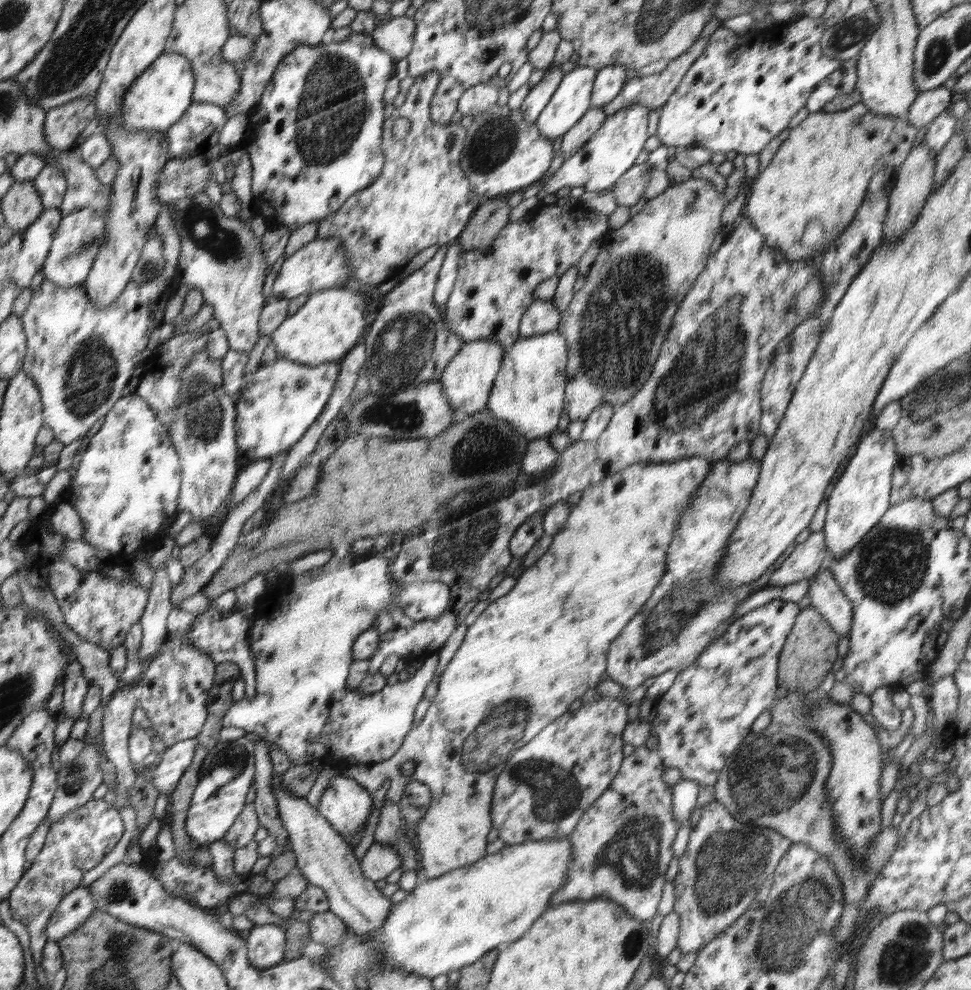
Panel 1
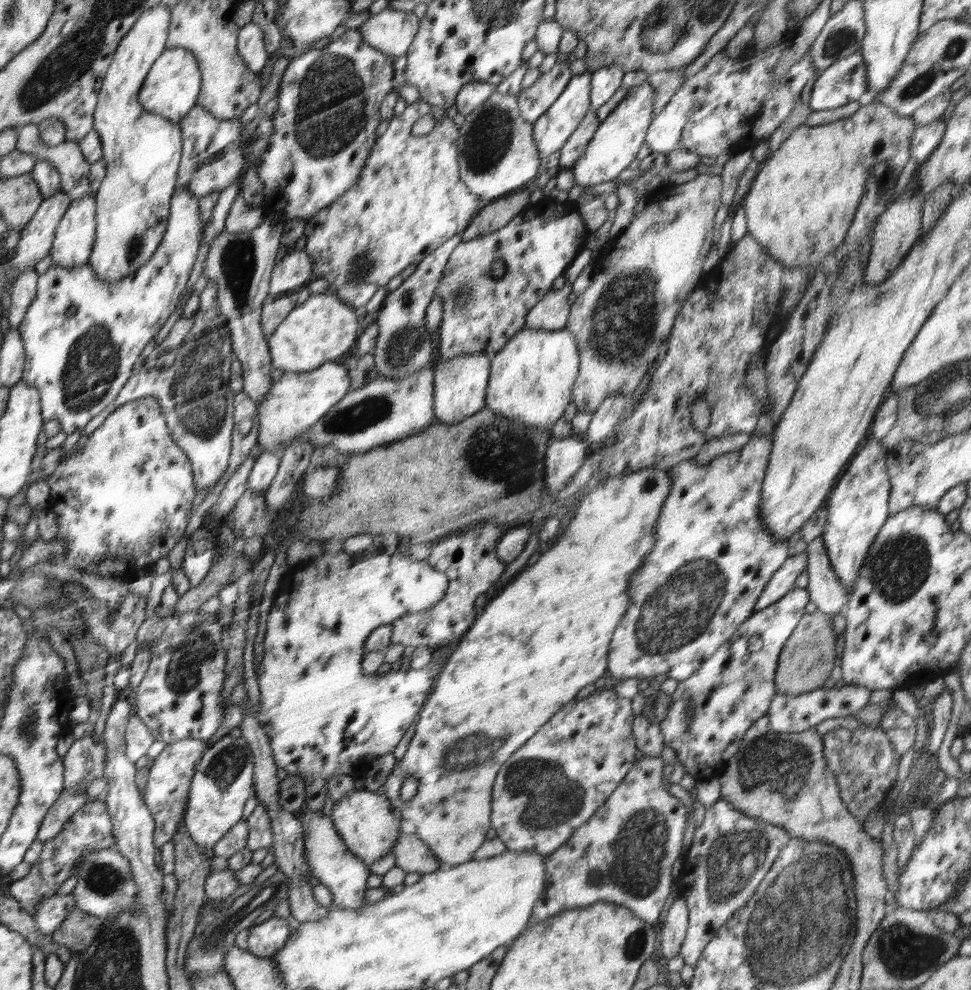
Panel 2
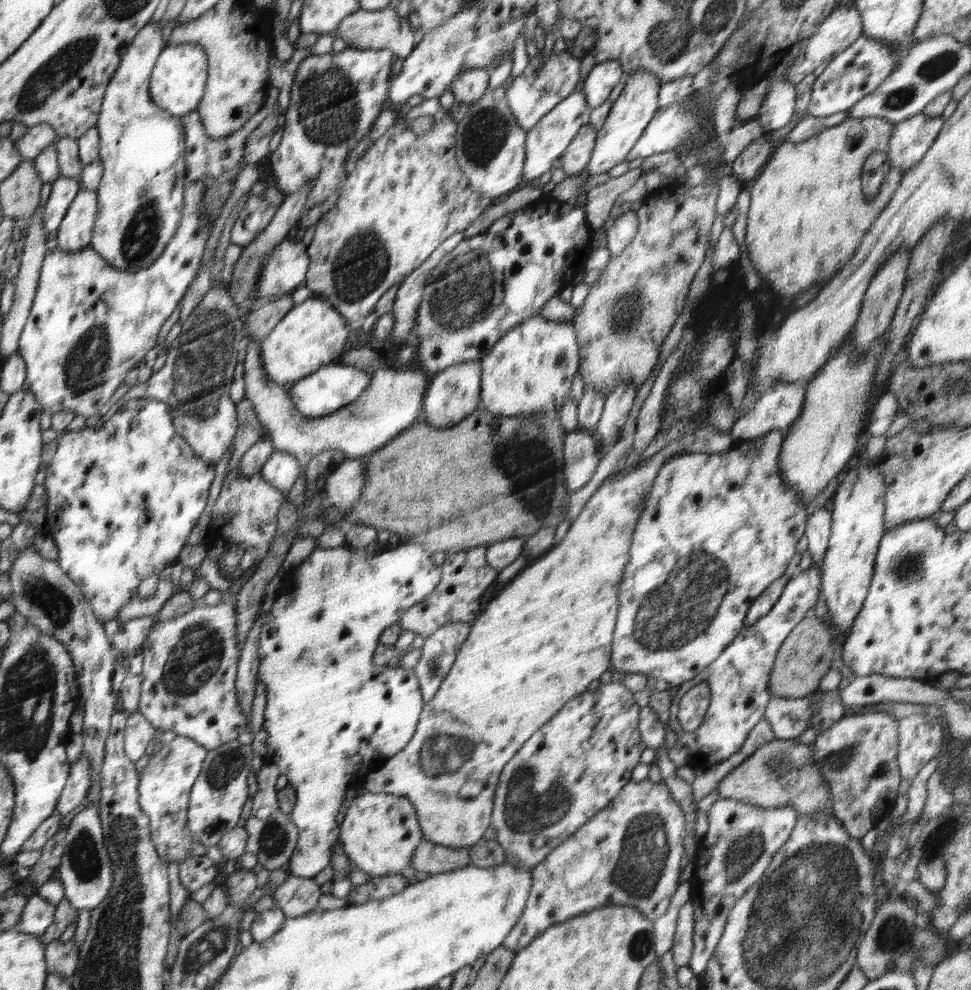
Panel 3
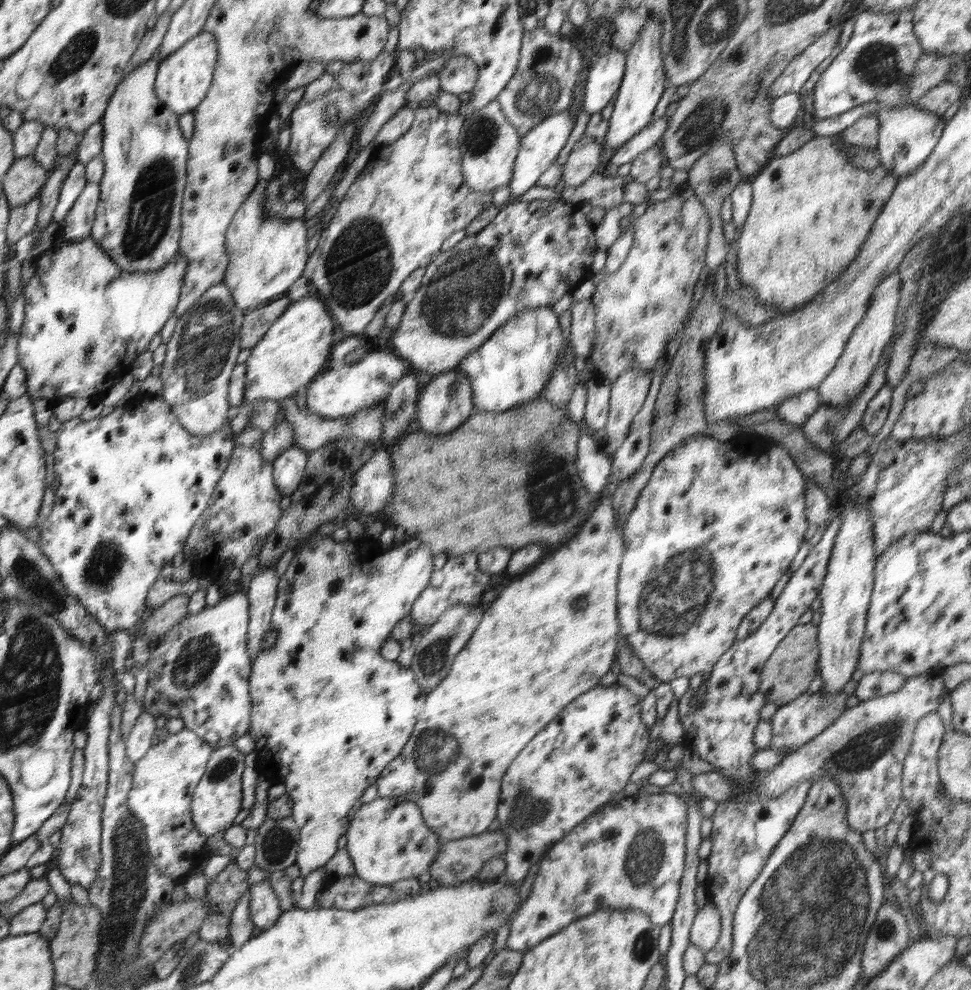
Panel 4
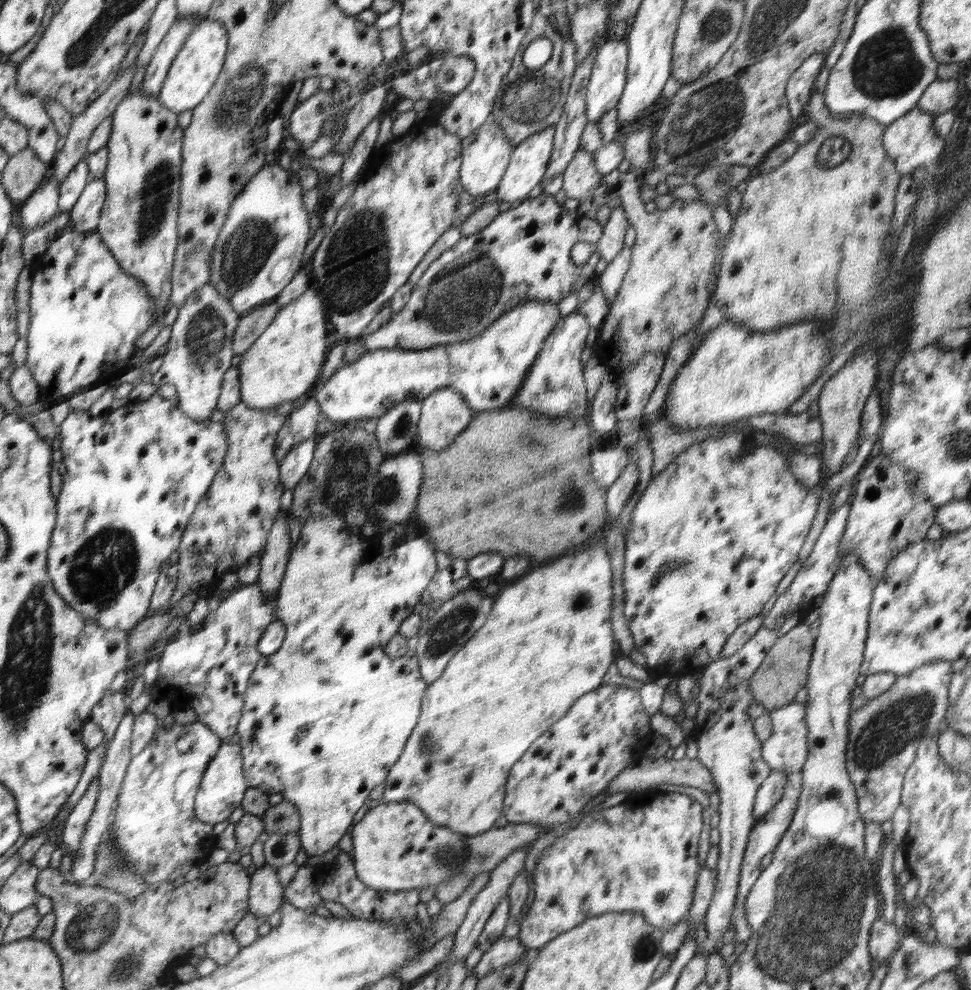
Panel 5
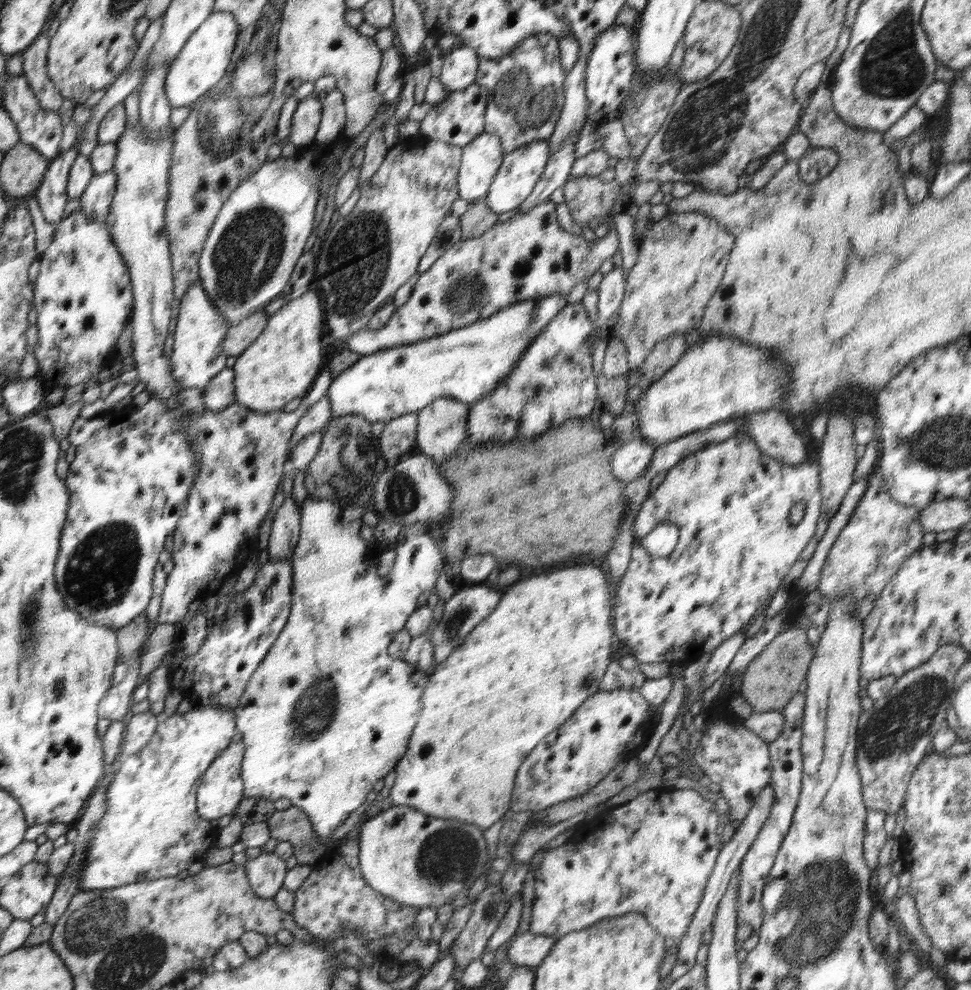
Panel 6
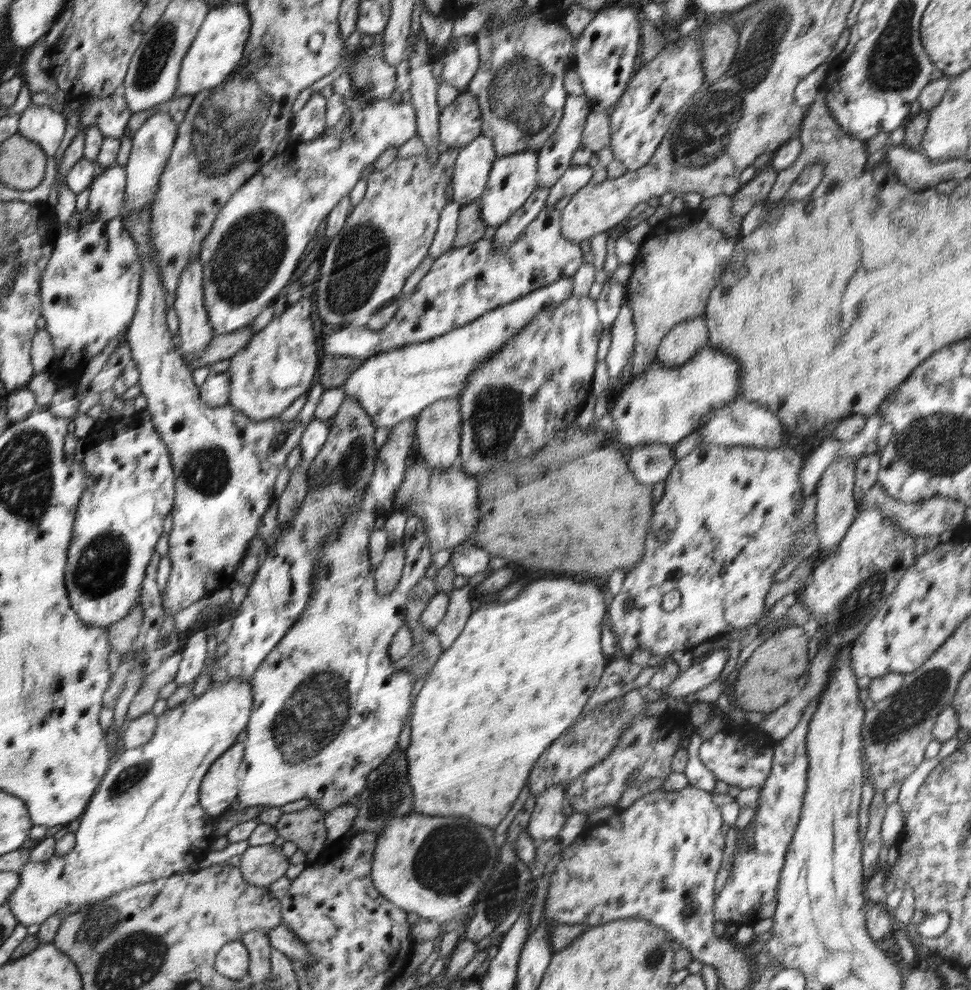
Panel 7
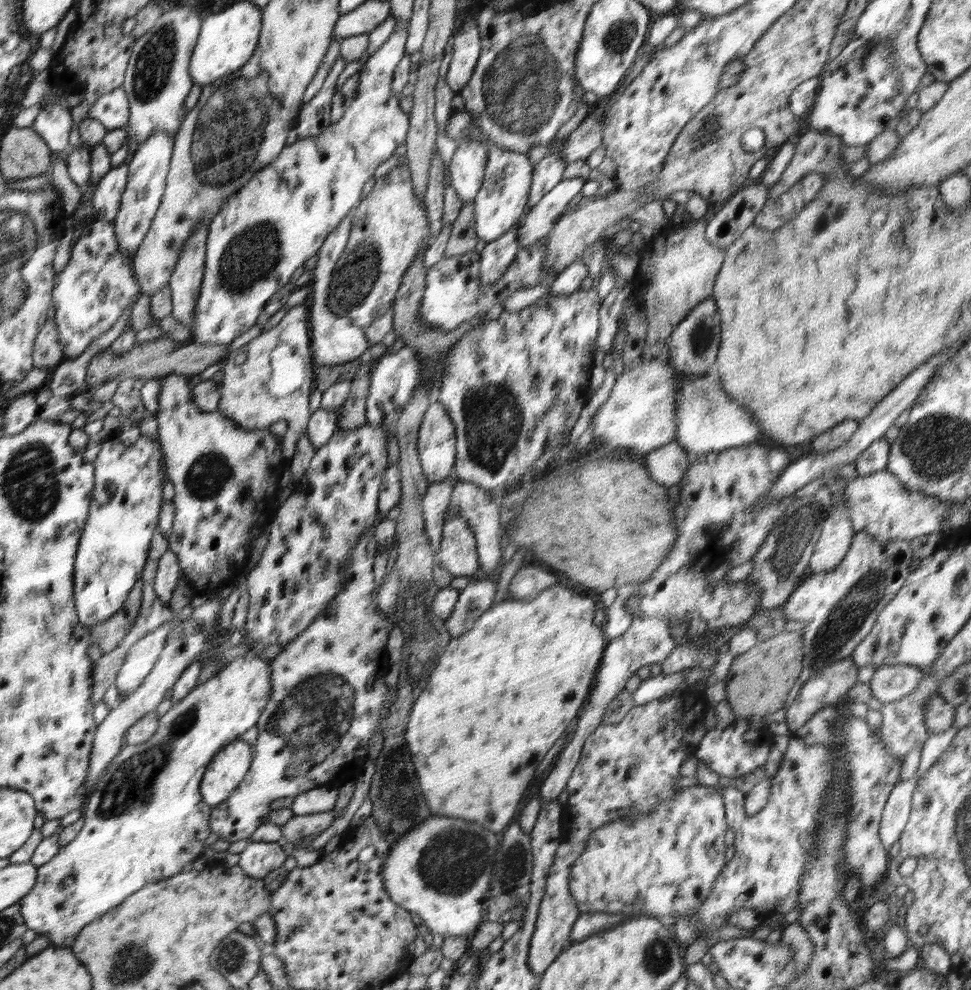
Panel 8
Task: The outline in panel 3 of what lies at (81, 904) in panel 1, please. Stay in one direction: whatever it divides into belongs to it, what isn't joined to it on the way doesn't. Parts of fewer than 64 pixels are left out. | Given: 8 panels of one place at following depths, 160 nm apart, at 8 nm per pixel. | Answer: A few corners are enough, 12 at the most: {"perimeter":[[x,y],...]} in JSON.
{"perimeter":[[32,895],[15,927],[43,935],[54,922],[57,906]]}

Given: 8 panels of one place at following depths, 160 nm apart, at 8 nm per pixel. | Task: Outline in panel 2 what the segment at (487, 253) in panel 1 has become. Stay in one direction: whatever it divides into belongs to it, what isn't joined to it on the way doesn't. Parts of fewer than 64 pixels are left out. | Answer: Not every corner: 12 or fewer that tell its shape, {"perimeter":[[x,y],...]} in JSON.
{"perimeter":[[548,196],[454,247],[436,358],[494,356],[590,232]]}

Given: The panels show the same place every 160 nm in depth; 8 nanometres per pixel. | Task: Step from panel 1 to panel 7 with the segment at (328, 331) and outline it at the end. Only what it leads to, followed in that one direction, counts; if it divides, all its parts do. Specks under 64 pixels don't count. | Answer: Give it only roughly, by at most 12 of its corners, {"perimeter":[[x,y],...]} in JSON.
{"perimeter":[[312,300],[231,359],[228,404],[254,421],[306,394],[318,368]]}

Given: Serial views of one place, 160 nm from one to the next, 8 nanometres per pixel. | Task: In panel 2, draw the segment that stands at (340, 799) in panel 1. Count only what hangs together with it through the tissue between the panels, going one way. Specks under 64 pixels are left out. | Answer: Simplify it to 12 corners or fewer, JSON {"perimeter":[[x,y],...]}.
{"perimeter":[[362,786],[336,802],[334,826],[366,866],[392,853],[401,817]]}

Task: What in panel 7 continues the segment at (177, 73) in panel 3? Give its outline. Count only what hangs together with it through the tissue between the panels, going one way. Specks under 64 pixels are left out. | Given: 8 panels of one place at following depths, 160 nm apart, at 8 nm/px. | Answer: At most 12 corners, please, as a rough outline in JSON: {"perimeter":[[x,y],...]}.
{"perimeter":[[248,7],[210,10],[182,61],[177,96],[235,74],[252,26]]}

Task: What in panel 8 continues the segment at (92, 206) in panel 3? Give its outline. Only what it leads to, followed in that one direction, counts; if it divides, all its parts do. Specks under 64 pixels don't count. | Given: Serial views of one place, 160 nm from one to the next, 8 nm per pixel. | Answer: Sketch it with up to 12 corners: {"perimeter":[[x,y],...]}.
{"perimeter":[[128,166],[114,168],[93,190],[96,218],[114,220]]}

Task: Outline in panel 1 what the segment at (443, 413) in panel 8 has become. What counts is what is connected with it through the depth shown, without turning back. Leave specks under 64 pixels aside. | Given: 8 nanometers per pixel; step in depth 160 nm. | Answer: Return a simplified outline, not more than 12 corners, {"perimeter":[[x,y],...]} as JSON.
{"perimeter":[[464,342],[439,376],[458,418],[483,411],[505,350]]}

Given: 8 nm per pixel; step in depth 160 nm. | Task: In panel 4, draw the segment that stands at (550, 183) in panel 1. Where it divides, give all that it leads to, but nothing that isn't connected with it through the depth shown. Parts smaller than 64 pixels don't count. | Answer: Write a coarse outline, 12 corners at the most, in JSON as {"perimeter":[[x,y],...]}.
{"perimeter":[[651,16],[627,53],[603,149],[652,122],[667,87]]}

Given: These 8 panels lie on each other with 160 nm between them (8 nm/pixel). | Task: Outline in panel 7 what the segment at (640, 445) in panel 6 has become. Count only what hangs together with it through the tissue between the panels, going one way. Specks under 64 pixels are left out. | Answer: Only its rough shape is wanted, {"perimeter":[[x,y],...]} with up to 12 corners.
{"perimeter":[[634,445],[627,466],[638,482],[665,480],[673,445]]}

